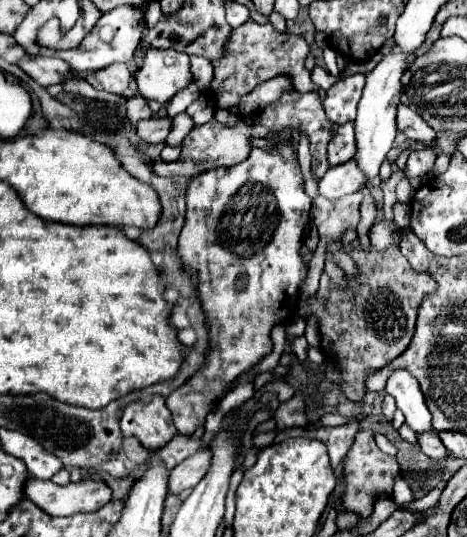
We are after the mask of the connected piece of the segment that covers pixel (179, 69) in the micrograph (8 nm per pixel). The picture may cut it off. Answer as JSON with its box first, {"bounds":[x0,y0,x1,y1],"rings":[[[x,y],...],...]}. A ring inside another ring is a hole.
{"bounds":[133,49,191,103],"rings":[[[145,49],[133,75],[145,99],[165,103],[191,81],[189,55],[175,49]]]}

